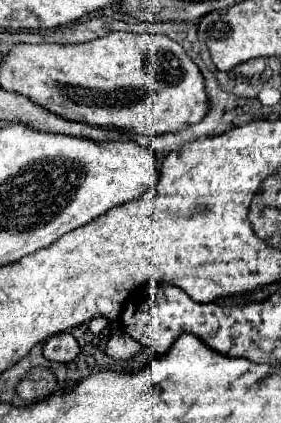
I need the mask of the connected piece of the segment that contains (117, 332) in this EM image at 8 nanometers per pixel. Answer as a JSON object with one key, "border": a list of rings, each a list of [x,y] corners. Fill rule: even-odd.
{"border":[[[115,328],[113,334],[109,336],[109,342],[107,342],[107,348],[105,352],[109,356],[113,356],[115,360],[127,360],[131,358],[133,354],[137,354],[141,350],[139,342],[133,340],[127,332],[123,332],[121,328]]]}

